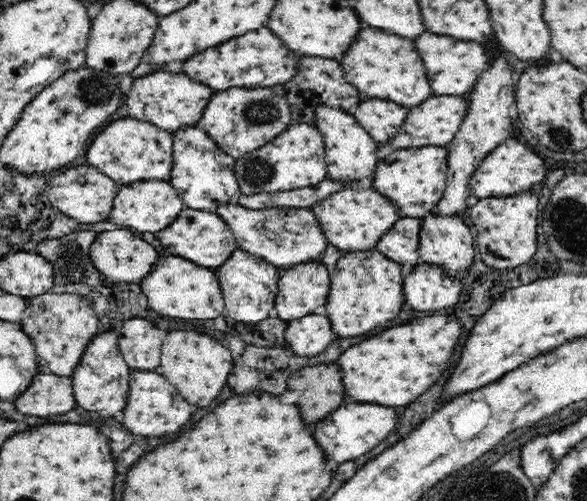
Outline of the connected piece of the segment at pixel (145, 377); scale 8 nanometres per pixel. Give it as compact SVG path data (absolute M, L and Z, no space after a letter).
M133 371L129 379L129 397L127 397L127 407L123 409L125 419L123 425L135 433L135 435L151 435L151 437L161 437L167 433L177 433L181 427L185 427L191 421L191 409L179 391L167 383L161 375L155 371Z

